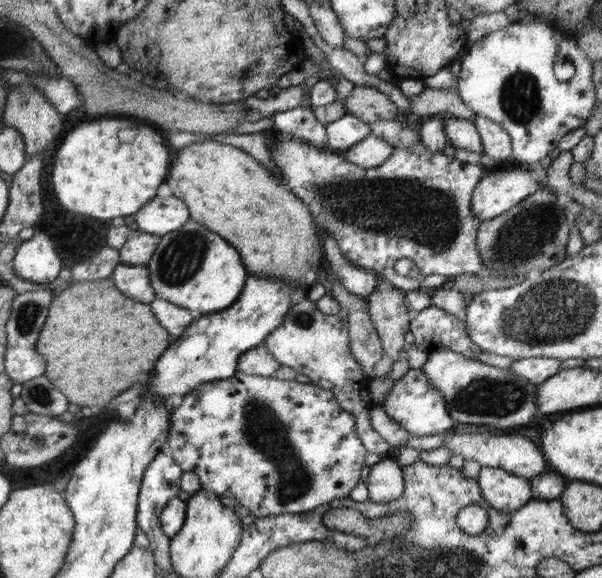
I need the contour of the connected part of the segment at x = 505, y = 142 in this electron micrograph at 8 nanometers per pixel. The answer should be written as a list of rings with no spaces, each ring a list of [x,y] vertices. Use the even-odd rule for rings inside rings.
[[[476,115],[473,121],[481,139],[483,153],[489,159],[502,162],[512,158],[511,137],[499,123],[483,115]]]

